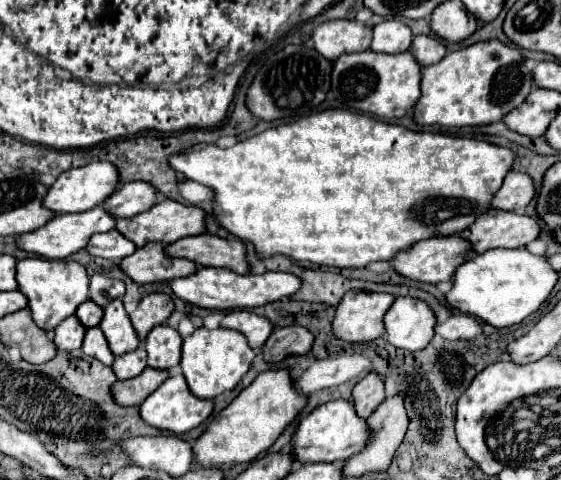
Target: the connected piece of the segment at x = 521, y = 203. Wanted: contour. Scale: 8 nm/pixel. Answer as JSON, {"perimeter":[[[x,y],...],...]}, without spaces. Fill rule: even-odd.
{"perimeter":[[[508,172],[502,188],[496,192],[492,200],[492,208],[518,212],[518,208],[526,208],[536,196],[534,180],[524,172]]]}

